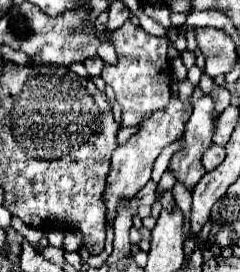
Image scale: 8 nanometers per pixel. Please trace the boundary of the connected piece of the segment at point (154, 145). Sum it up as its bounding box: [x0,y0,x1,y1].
[104,95,192,221]

